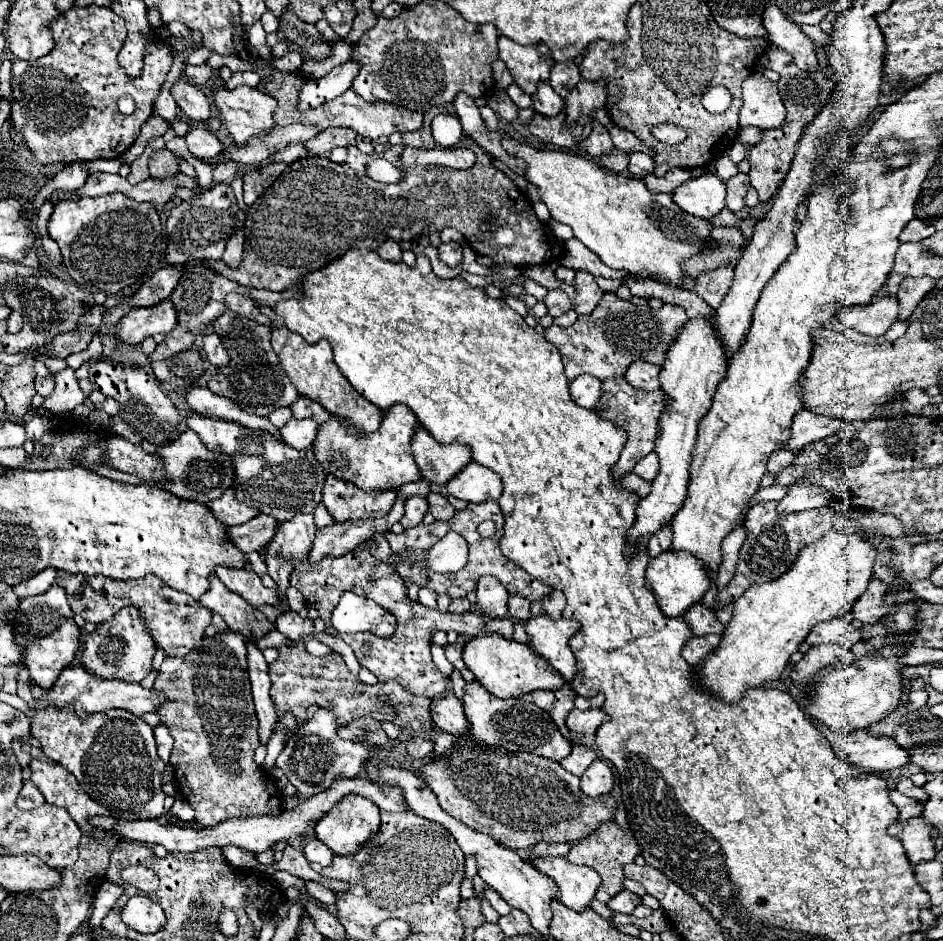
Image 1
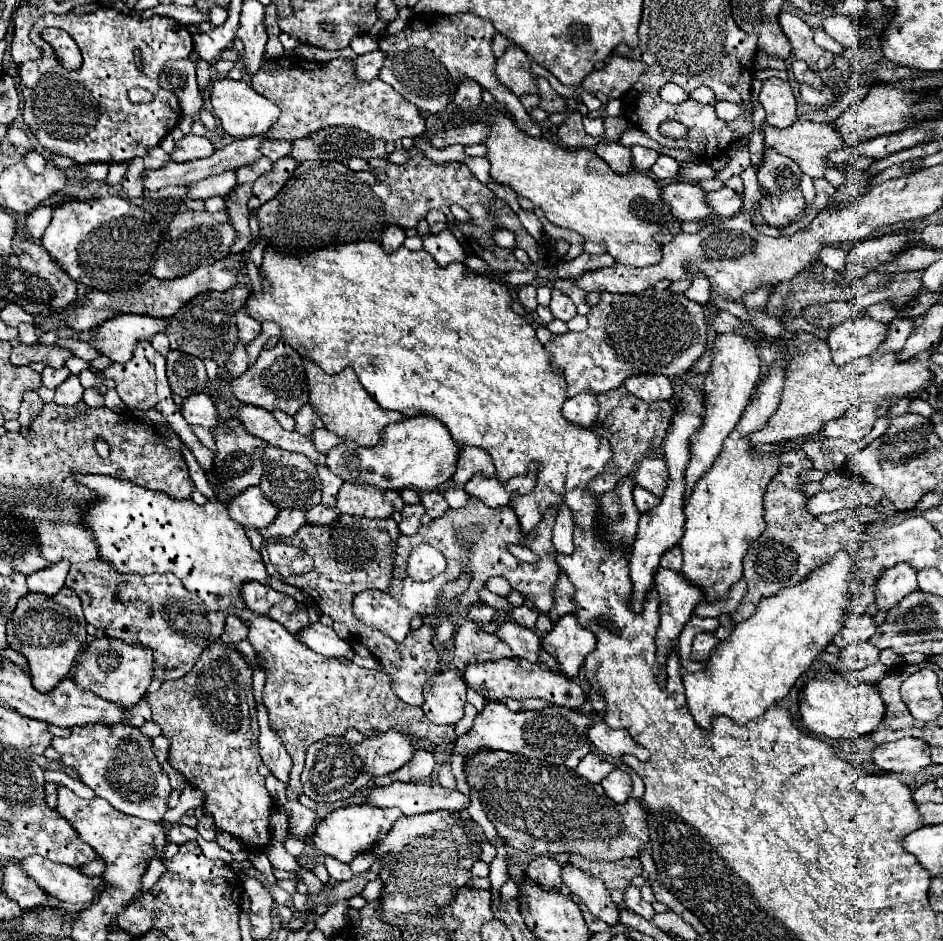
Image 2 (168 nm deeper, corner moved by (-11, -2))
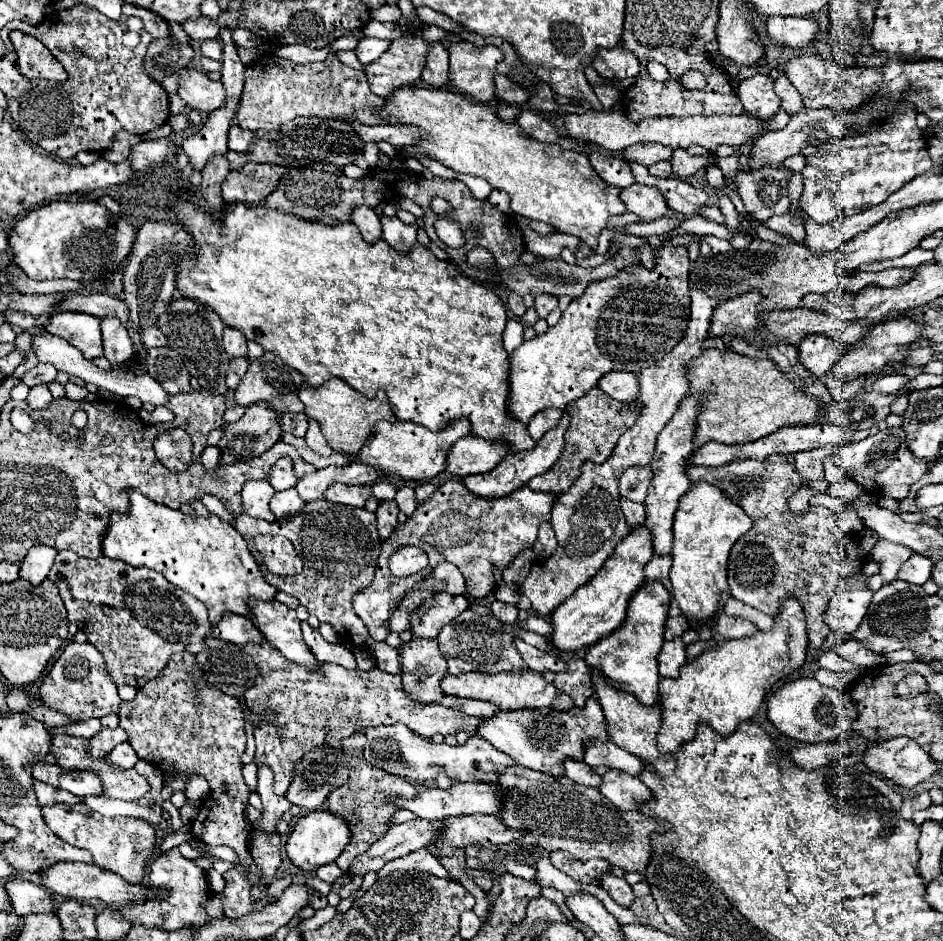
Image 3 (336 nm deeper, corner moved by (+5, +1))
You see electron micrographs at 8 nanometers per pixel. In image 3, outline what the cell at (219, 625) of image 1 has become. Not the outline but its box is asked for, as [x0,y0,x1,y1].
[212,613,266,645]

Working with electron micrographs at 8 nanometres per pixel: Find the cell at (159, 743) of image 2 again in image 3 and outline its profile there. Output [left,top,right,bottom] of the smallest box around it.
[106,741,138,769]

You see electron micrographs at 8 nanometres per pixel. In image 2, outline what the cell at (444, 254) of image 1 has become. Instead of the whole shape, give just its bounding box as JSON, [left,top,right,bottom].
[424,230,466,268]

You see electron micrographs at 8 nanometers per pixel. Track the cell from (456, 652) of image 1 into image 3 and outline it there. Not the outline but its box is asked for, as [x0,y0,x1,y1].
[436,607,526,675]

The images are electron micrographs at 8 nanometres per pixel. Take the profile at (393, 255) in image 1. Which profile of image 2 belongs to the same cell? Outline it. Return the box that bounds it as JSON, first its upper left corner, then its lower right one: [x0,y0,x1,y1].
[382,226,406,254]

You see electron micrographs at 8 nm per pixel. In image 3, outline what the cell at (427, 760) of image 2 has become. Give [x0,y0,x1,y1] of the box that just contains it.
[328,759,418,871]

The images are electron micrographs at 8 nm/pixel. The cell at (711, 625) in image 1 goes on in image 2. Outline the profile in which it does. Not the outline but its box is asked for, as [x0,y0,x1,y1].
[678,616,720,646]

